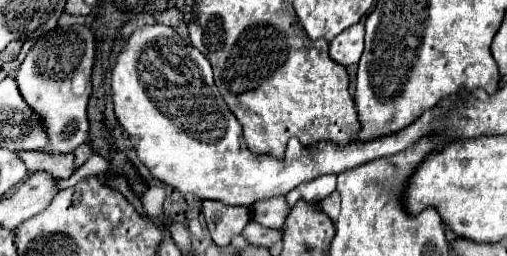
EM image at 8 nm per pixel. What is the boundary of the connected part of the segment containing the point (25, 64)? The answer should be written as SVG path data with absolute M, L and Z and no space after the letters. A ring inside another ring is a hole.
M87 26L59 28L41 36L17 70L17 86L25 102L41 118L49 144L43 152L73 152L87 140L87 102L91 96L91 68L95 62L95 38Z

